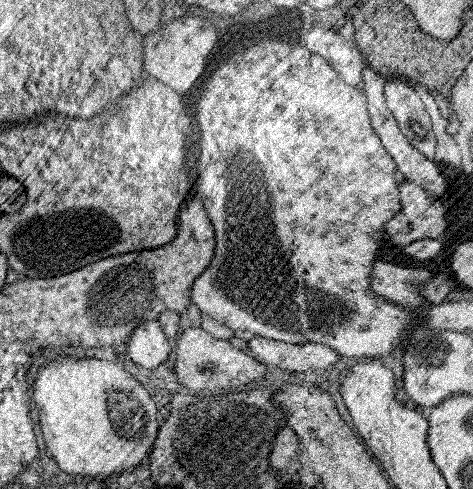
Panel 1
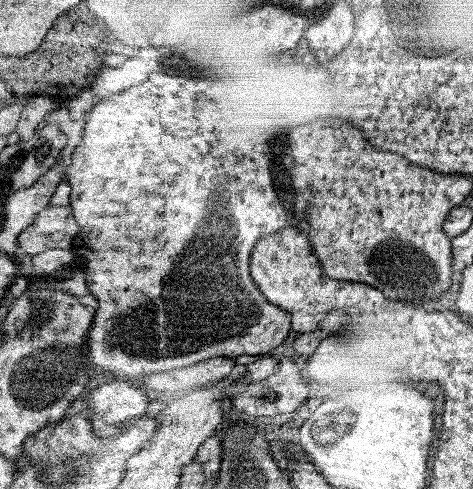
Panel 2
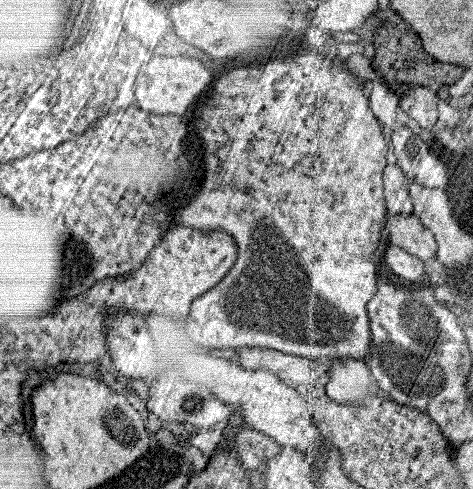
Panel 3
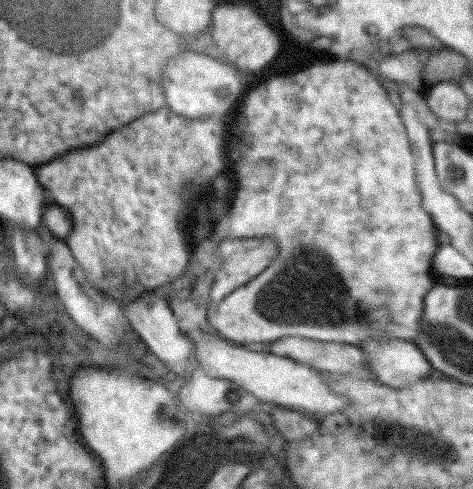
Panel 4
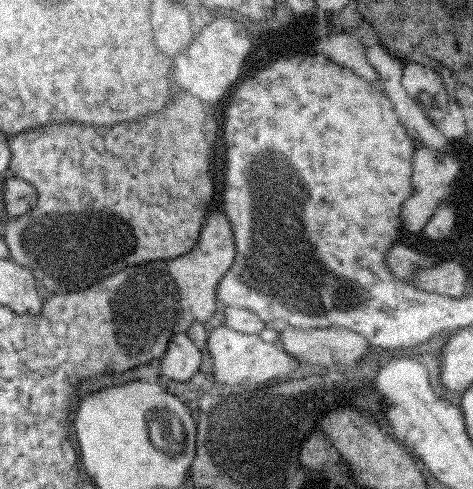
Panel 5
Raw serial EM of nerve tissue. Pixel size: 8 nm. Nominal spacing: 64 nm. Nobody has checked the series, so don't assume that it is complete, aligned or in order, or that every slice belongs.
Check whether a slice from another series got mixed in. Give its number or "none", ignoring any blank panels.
none

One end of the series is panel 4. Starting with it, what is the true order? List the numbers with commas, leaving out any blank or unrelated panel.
4, 3, 2, 1, 5

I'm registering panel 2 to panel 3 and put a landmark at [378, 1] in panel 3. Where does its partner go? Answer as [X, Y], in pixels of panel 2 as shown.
[88, 5]

